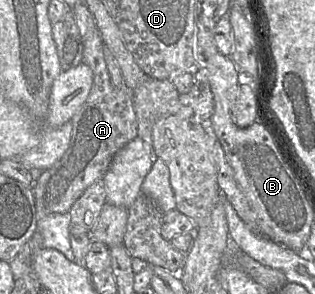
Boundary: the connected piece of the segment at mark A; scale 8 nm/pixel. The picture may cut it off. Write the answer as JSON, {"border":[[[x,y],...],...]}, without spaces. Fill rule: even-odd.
{"border":[[[97,28],[85,35],[83,45],[82,63],[91,69],[93,84],[87,100],[71,119],[72,136],[66,152],[32,185],[36,220],[39,215],[68,213],[84,191],[103,178],[118,151],[137,137],[132,91],[125,85],[117,88],[111,83],[104,58],[105,45]]]}

